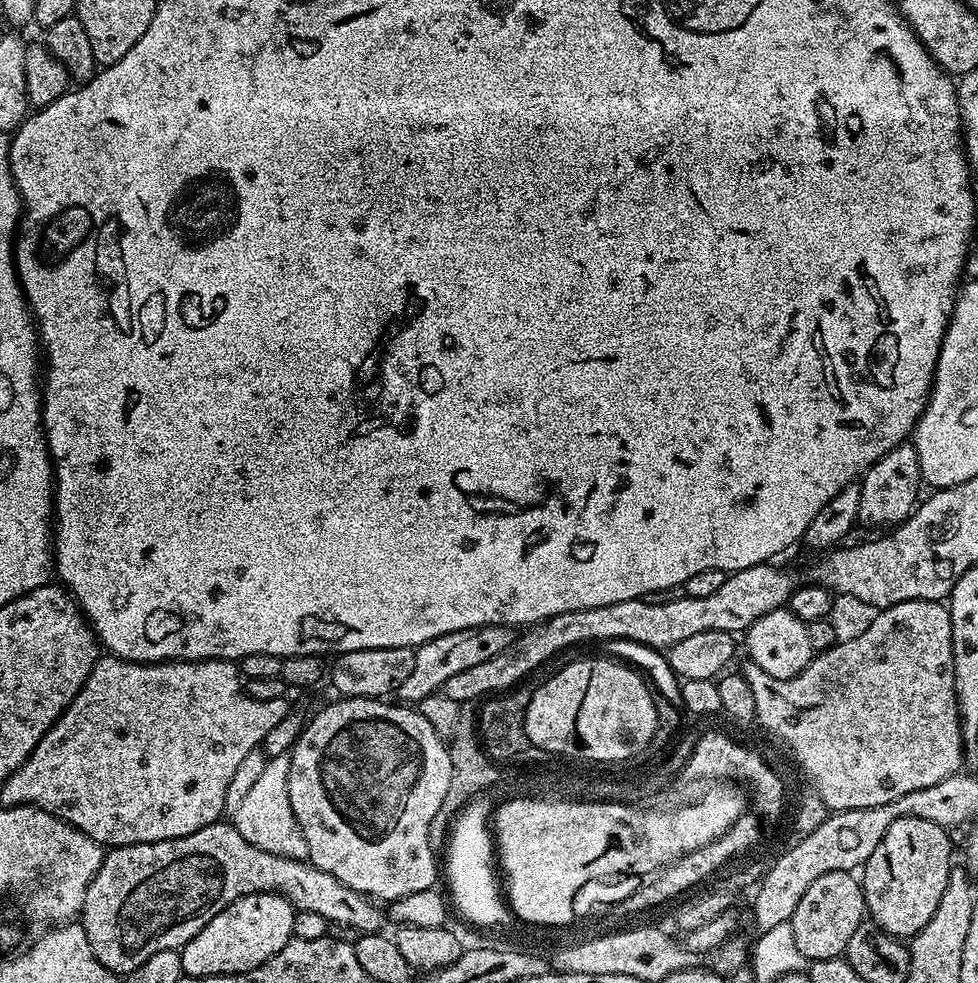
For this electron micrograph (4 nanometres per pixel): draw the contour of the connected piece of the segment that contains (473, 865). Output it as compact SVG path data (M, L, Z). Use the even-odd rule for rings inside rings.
M486 788L478 791L453 820L444 852L448 882L446 890L451 905L455 913L457 910L466 921L482 928L492 928L512 920L511 909L498 879L494 836L489 826L501 798L497 790Z

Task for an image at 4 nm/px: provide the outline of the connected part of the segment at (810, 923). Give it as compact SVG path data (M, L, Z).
M852 872L822 874L818 882L810 882L810 890L802 894L798 910L794 910L790 927L794 930L794 943L805 961L843 956L847 942L853 937L860 924L865 923L864 890Z

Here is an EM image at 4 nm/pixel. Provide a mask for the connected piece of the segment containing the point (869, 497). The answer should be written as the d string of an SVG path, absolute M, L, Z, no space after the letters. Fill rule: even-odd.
M908 442L894 446L894 450L890 450L885 456L878 458L878 462L870 465L859 481L859 486L858 514L861 525L903 524L912 515L918 503L918 497L921 495L920 488L922 489L920 463L915 447Z

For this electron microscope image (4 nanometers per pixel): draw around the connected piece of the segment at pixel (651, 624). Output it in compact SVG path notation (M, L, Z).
M769 562L731 573L726 582L722 582L722 587L706 598L683 596L678 598L678 602L662 602L662 606L654 606L654 602L646 602L641 598L614 602L610 606L570 610L566 614L552 616L549 620L541 620L540 623L531 625L525 631L528 632L525 636L517 635L510 647L502 650L502 654L494 654L490 662L470 666L470 670L462 670L462 674L454 674L454 678L449 678L444 683L442 693L446 698L456 700L459 705L465 704L469 696L476 696L479 692L503 694L517 687L551 656L556 656L575 644L592 644L595 640L633 640L646 647L667 650L694 634L702 634L702 630L747 633L748 627L758 622L762 614L770 614L770 610L785 607L789 603L794 591L792 576L786 569L775 568L776 566Z

